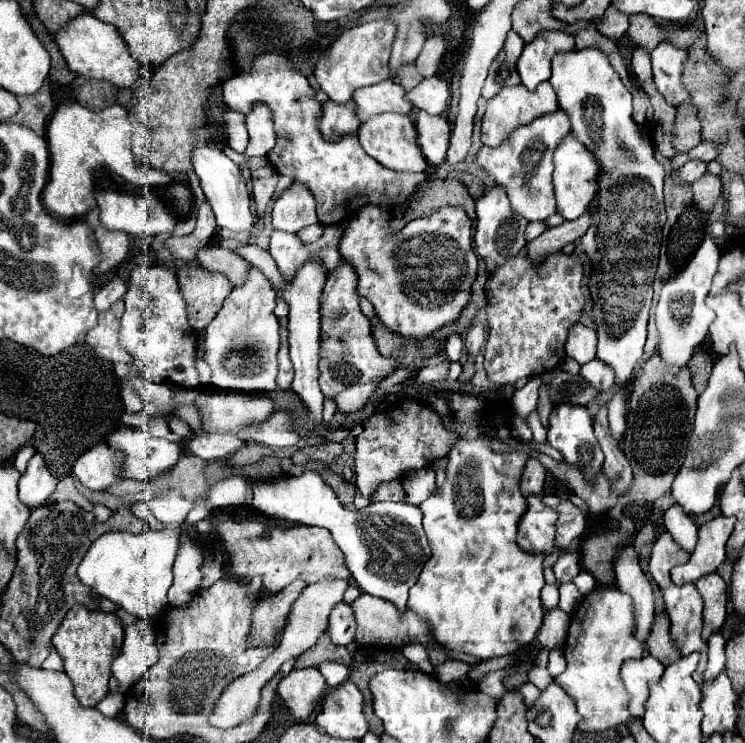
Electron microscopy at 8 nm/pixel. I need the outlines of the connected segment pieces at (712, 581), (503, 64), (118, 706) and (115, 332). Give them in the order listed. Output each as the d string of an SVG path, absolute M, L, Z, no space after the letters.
M715 572L715 574L707 574L707 576L699 578L699 582L695 582L695 586L705 600L703 640L707 640L725 622L725 616L727 616L727 584Z
M511 30L507 34L505 46L503 50L497 54L497 58L493 60L491 68L489 68L489 76L485 80L483 86L483 98L493 98L497 94L497 90L501 90L503 86L515 86L519 84L519 74L517 74L517 60L521 56L525 42Z
M113 692L113 694L107 694L107 696L97 704L97 710L103 712L105 716L117 716L117 714L123 710L123 704L125 704L125 696L119 694L119 692Z
M117 300L109 310L99 312L99 322L87 332L87 344L101 356L111 362L133 364L131 354L119 344L119 328L123 316L123 300Z

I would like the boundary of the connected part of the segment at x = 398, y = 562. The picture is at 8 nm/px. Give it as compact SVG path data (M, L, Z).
M303 472L297 478L281 476L277 480L255 482L253 506L281 520L327 528L345 554L345 564L359 588L371 596L393 602L399 610L407 608L407 592L417 582L425 562L431 558L419 506L407 502L371 502L361 510L347 510L317 472Z

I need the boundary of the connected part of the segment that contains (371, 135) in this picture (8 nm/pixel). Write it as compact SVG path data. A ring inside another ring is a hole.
M377 114L359 128L359 142L363 150L375 158L379 164L383 164L389 170L397 172L425 172L427 170L427 160L423 158L417 138L415 138L415 124L409 116L401 114Z

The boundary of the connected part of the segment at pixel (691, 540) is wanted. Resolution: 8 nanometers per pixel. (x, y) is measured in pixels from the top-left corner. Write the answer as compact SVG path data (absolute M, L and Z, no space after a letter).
M679 504L671 506L665 512L663 522L665 522L667 532L673 536L673 540L687 552L693 552L693 548L697 544L697 526L695 526L693 518L687 516Z

